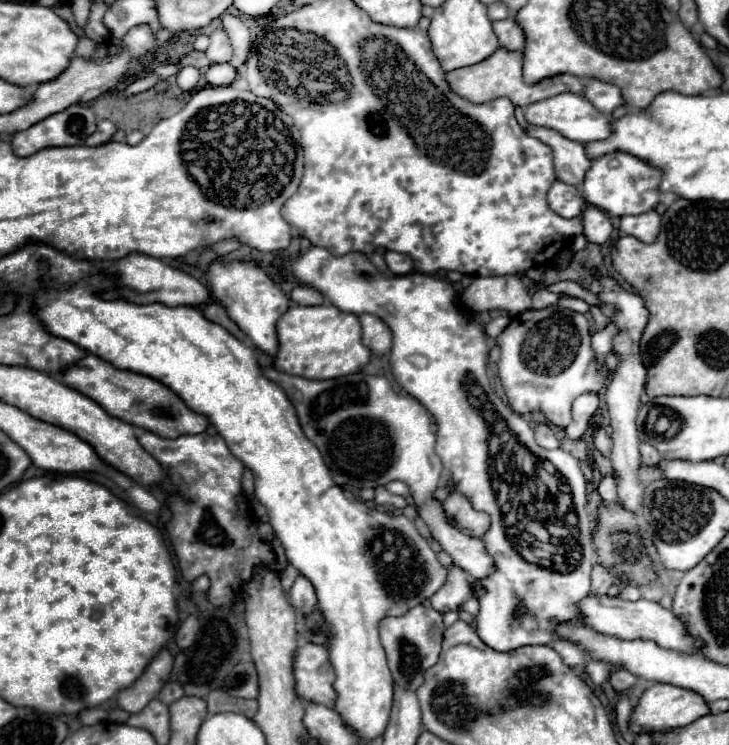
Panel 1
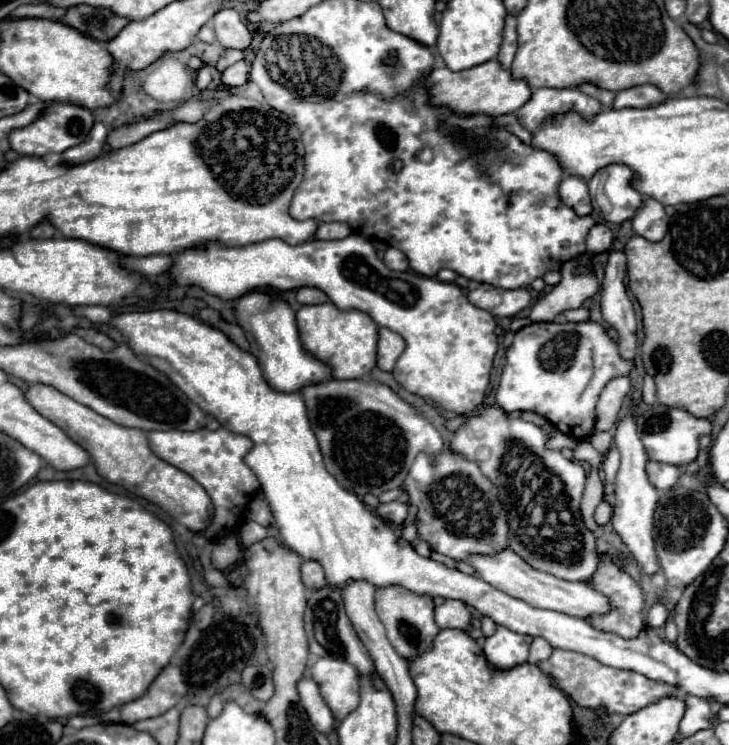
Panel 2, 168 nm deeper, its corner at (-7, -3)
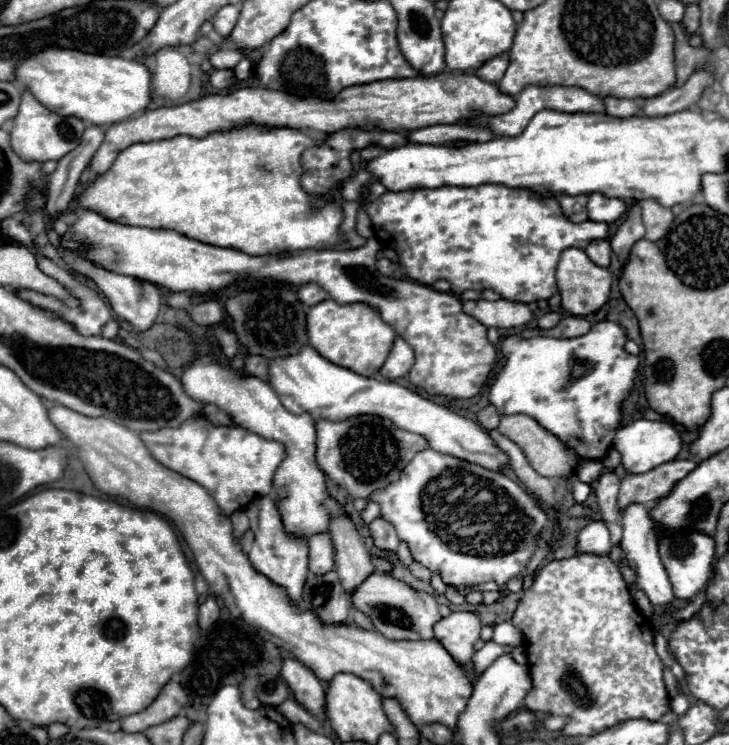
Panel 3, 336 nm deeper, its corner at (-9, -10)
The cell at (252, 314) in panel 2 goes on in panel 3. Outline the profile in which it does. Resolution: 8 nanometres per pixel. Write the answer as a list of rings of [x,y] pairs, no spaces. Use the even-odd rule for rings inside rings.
[[[304,346],[296,356],[276,358],[270,364],[270,386],[280,396],[280,402],[292,414],[308,412],[314,420],[348,420],[352,416],[372,414],[378,418],[392,420],[398,428],[420,434],[428,440],[428,446],[436,452],[456,456],[460,460],[484,466],[488,470],[504,470],[510,466],[510,456],[492,440],[488,430],[478,422],[456,414],[454,410],[440,406],[418,392],[396,382],[376,380],[360,376],[348,368],[336,366],[322,358],[314,348]]]

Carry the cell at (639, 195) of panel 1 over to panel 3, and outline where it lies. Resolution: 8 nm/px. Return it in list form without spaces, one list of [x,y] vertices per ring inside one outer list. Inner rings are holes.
[[[590,194],[588,202],[588,218],[594,222],[606,222],[612,224],[620,220],[620,216],[626,212],[626,202],[618,198],[606,198],[602,194]]]

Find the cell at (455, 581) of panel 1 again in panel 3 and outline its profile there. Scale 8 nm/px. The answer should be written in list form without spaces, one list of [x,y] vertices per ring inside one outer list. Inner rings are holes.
[[[452,612],[434,626],[434,638],[448,650],[448,654],[466,668],[474,654],[474,644],[480,638],[480,620],[472,612]]]

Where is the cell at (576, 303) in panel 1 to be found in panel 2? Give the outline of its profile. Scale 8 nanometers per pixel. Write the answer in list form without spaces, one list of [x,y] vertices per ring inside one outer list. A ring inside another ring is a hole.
[[[586,307],[568,309],[556,317],[556,323],[566,323],[566,321],[588,321],[588,309]]]

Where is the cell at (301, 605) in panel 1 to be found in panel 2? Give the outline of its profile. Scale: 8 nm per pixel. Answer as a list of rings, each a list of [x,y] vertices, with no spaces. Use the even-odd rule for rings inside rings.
[[[316,561],[302,563],[302,583],[306,589],[322,589],[322,585],[326,585],[324,571]]]

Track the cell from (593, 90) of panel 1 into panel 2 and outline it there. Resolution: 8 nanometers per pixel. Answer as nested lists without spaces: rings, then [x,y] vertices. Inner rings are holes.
[[[640,85],[640,87],[630,87],[622,89],[616,93],[612,109],[626,109],[626,107],[646,107],[646,105],[656,105],[658,101],[664,101],[666,95],[656,89],[654,85]]]

